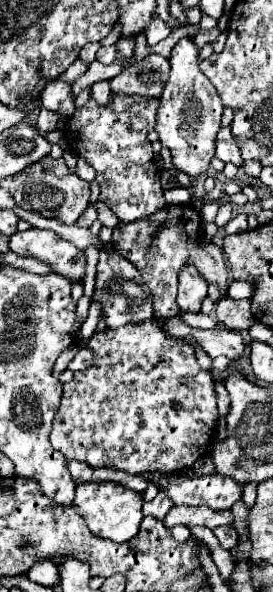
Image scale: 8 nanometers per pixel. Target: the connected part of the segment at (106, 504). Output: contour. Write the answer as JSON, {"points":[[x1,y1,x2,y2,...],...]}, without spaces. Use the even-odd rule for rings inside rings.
{"points":[[100,482,100,484,78,484,76,498,74,498,76,512,84,518,90,532,98,538,108,538,112,542,126,542,132,540,142,522,142,496,134,490,128,490,114,482]]}

